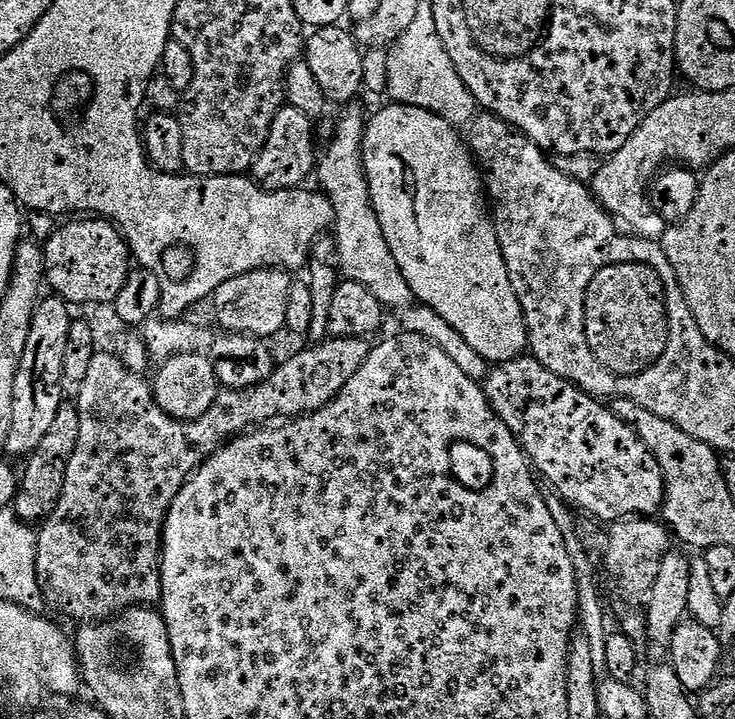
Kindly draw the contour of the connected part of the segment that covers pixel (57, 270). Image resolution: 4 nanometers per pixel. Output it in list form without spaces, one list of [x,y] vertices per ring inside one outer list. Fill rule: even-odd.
[[[76,218],[74,222],[70,222],[64,225],[62,228],[58,229],[48,240],[48,242],[43,245],[44,250],[44,260],[45,260],[45,283],[55,295],[62,297],[69,305],[76,306],[76,304],[82,304],[88,302],[90,304],[108,304],[108,306],[113,305],[115,300],[125,288],[125,284],[128,281],[128,277],[132,274],[132,259],[131,252],[128,248],[128,244],[124,240],[124,236],[119,232],[119,228],[116,227],[112,221],[105,220],[103,218]]]

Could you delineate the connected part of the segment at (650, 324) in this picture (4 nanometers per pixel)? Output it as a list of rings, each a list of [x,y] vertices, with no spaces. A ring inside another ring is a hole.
[[[636,261],[608,264],[600,268],[584,293],[584,329],[599,367],[620,377],[637,376],[646,371],[665,352],[669,340],[668,309],[661,276],[649,264]]]

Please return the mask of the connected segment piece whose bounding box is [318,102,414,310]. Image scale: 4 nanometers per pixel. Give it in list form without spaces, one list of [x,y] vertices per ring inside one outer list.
[[[352,102],[343,109],[344,117],[340,121],[335,121],[334,131],[327,141],[328,149],[323,149],[322,155],[318,160],[318,177],[320,184],[324,187],[323,195],[327,203],[334,206],[336,211],[336,239],[334,245],[338,257],[338,268],[347,279],[358,282],[378,298],[378,302],[383,304],[385,309],[392,308],[407,309],[413,303],[414,297],[406,278],[402,278],[402,270],[398,270],[398,262],[394,260],[394,254],[390,252],[390,246],[386,242],[386,234],[382,232],[382,222],[378,220],[378,214],[372,205],[370,196],[370,186],[366,178],[364,169],[364,130],[366,127],[366,112],[359,108],[359,103]]]

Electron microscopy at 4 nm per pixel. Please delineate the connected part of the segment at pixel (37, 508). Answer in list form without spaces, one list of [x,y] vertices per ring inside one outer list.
[[[64,403],[58,410],[58,418],[54,418],[54,426],[50,426],[46,438],[42,438],[32,455],[27,457],[28,466],[19,477],[14,509],[17,517],[28,525],[36,526],[47,520],[48,515],[58,506],[58,498],[62,498],[62,486],[66,482],[66,466],[70,466],[70,458],[74,454],[74,448],[78,446],[79,429],[80,411],[75,403]]]

